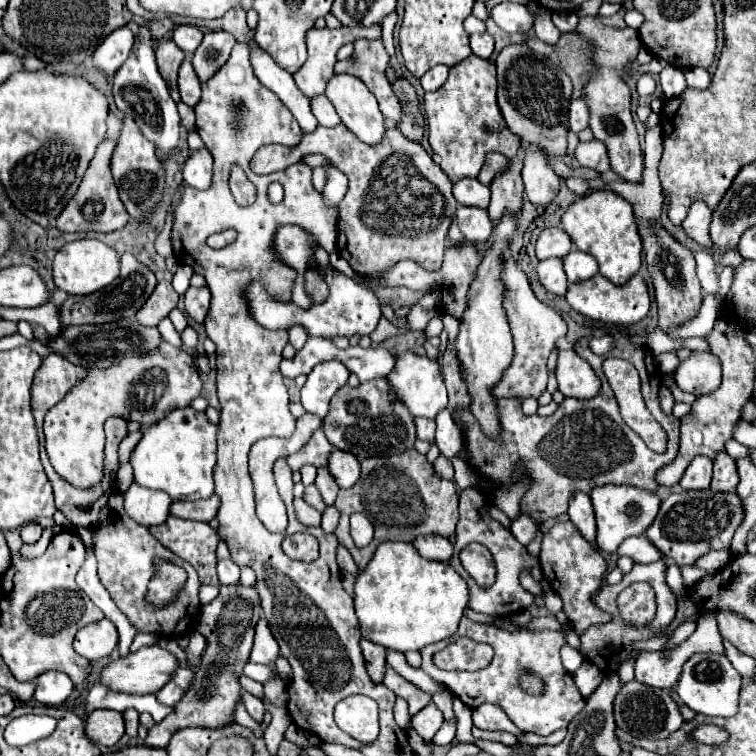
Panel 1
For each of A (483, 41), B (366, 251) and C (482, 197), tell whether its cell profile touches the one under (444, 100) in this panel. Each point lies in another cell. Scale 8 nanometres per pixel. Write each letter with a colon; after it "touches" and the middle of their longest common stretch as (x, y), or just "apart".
A: touches (480, 57)
B: touches (446, 174)
C: touches (464, 177)

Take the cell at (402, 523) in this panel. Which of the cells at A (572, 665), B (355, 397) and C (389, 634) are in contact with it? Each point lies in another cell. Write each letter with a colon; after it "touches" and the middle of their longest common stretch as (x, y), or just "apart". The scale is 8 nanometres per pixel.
A: apart
B: touches (398, 453)
C: touches (404, 541)

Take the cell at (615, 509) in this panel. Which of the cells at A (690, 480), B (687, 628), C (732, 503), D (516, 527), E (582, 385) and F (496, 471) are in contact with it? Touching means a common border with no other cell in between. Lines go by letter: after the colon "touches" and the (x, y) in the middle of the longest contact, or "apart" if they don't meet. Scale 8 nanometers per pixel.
A: apart
B: apart
C: touches (654, 519)
D: apart
E: apart
F: touches (623, 484)

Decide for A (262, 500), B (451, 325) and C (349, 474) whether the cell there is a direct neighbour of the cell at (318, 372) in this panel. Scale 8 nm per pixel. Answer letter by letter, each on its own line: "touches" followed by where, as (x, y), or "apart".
A: touches (314, 414)
B: apart
C: apart

